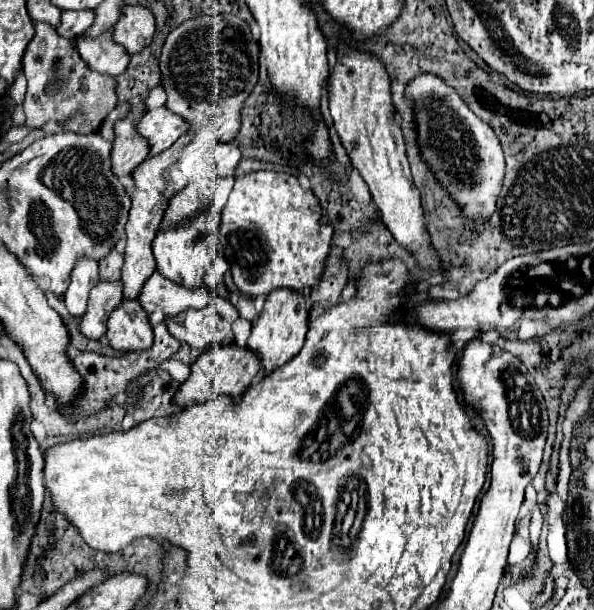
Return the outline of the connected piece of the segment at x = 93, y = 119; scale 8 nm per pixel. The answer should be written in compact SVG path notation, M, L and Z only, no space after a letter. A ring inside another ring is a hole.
M35 22L35 36L23 56L23 72L27 76L23 110L27 116L25 126L29 130L37 130L45 122L55 120L63 130L91 134L99 130L103 118L117 106L117 80L91 70L71 40L57 36L57 30L45 22ZM49 84L57 86L55 94L47 92Z

